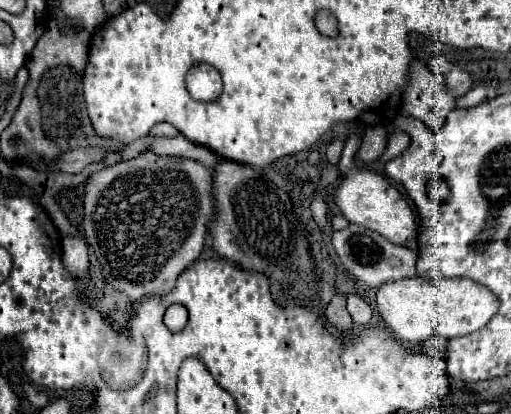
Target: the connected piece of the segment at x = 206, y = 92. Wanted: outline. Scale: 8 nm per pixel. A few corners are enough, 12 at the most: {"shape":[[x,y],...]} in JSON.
{"shape":[[194,65],[186,77],[190,95],[216,101],[222,77],[212,65]]}

